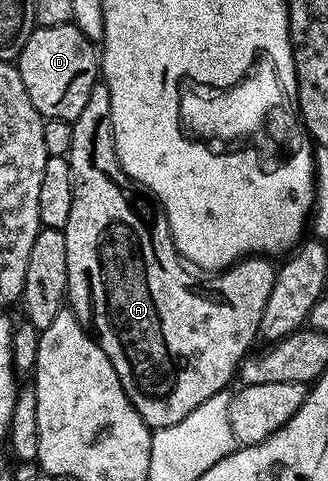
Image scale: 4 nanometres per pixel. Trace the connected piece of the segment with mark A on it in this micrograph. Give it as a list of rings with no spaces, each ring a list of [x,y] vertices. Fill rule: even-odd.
[[[104,83],[91,87],[91,96],[87,98],[87,104],[83,106],[83,111],[71,124],[73,127],[71,147],[67,156],[73,180],[73,198],[71,199],[71,215],[67,215],[67,223],[63,230],[67,243],[67,287],[69,288],[67,305],[82,323],[89,323],[89,320],[93,320],[91,329],[97,342],[103,347],[107,359],[111,359],[111,367],[115,367],[115,375],[119,375],[127,399],[137,408],[141,418],[149,424],[150,430],[156,431],[163,427],[171,427],[175,423],[179,423],[191,411],[195,411],[195,407],[199,407],[199,403],[207,403],[207,399],[211,399],[211,395],[228,390],[230,388],[229,380],[232,377],[234,380],[238,376],[241,360],[254,348],[253,340],[255,342],[258,340],[259,319],[263,319],[263,307],[267,307],[267,298],[271,295],[271,287],[275,287],[278,266],[272,265],[269,262],[272,260],[265,255],[243,257],[228,269],[216,274],[217,285],[201,283],[201,293],[197,293],[197,283],[189,278],[188,271],[190,272],[190,270],[173,242],[173,236],[165,218],[165,210],[157,204],[156,197],[150,195],[137,182],[129,178],[127,171],[123,171],[123,167],[119,163],[111,127],[111,95]]]

